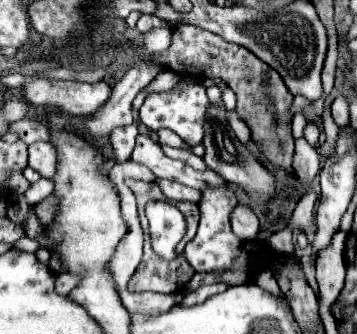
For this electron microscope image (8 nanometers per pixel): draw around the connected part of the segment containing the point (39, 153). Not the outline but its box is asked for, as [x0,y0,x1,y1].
[28,142,56,180]

